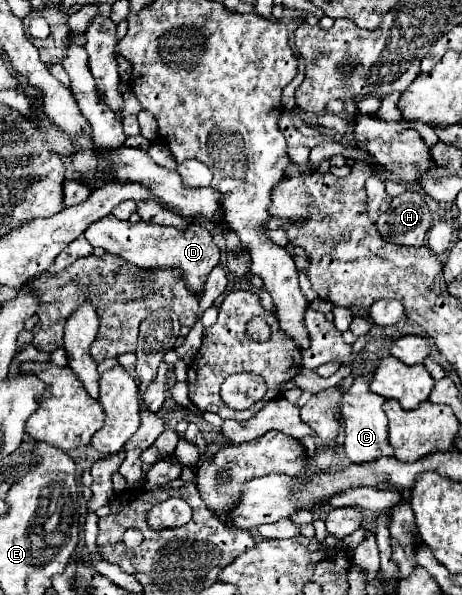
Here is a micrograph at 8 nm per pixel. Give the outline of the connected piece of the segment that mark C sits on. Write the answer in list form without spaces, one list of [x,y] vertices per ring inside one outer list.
[[[359,376],[341,398],[343,428],[345,428],[343,448],[353,464],[375,462],[381,456],[387,456],[387,458],[393,456],[393,448],[387,442],[387,416],[381,408],[383,402],[385,402],[385,398],[381,398],[369,390],[369,376]]]

